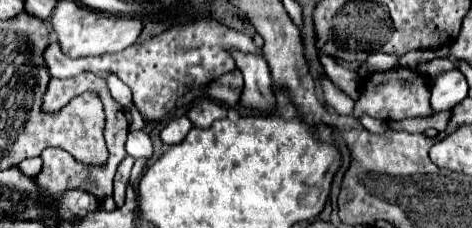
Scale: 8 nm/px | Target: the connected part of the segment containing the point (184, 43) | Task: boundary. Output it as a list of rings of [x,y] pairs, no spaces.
[[[197,19],[193,23],[183,23],[177,27],[171,27],[169,31],[163,31],[161,35],[151,37],[149,41],[135,43],[121,51],[119,55],[99,55],[99,57],[83,57],[83,59],[69,59],[61,53],[59,43],[49,43],[43,51],[45,65],[51,73],[51,77],[57,79],[69,79],[79,75],[81,71],[95,71],[99,77],[107,77],[109,73],[115,73],[129,89],[133,91],[133,103],[139,109],[139,113],[147,121],[159,121],[163,115],[167,115],[177,99],[187,91],[199,89],[211,79],[217,79],[219,75],[235,69],[235,59],[231,57],[231,51],[251,53],[257,57],[263,57],[263,49],[255,45],[251,35],[231,31],[229,27]]]

